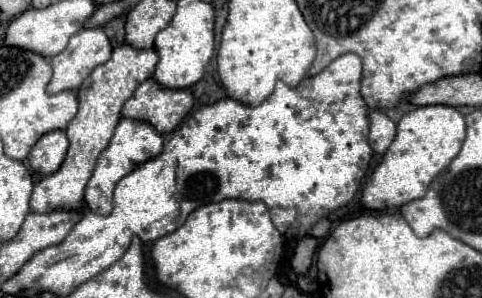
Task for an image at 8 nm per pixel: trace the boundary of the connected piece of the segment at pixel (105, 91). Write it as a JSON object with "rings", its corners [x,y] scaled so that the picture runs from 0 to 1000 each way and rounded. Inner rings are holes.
{"rings":[[[247,151],[234,164],[234,185],[222,211],[197,225],[189,252],[164,292],[164,372],[156,399],[143,413],[143,507],[122,574],[89,594],[64,654],[64,708],[102,715],[114,701],[168,701],[172,695],[172,634],[189,594],[197,540],[205,513],[226,487],[234,440],[251,399],[251,366],[259,339],[280,312],[288,279],[309,265],[322,245],[322,218],[330,205],[326,164],[284,164],[272,151]]]}

